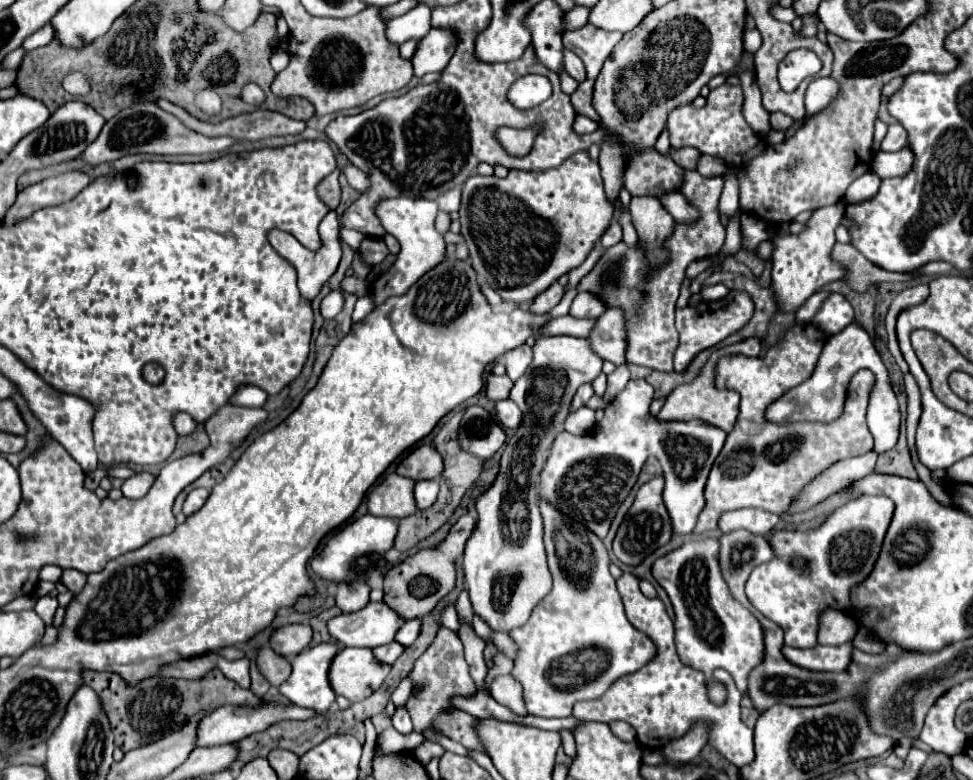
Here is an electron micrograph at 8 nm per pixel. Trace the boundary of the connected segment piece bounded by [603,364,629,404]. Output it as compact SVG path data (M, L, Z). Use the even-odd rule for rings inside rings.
M621 364L621 366L617 366L615 372L611 372L607 376L607 390L603 394L603 402L611 404L615 400L615 396L627 386L627 382L629 382L629 370L627 370L627 364Z

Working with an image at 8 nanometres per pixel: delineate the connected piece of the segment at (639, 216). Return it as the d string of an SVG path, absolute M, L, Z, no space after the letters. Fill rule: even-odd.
M633 196L629 202L633 216L633 226L639 234L639 244L643 244L649 262L657 268L667 260L663 240L671 234L675 220L653 196Z

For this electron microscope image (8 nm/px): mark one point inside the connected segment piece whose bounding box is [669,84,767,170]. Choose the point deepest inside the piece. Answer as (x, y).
(719, 129)

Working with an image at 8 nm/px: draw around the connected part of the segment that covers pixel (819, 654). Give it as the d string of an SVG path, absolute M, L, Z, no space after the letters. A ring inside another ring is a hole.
M845 642L841 646L815 646L807 650L783 646L783 656L787 656L791 664L811 672L845 672L851 664L853 650L853 642Z

